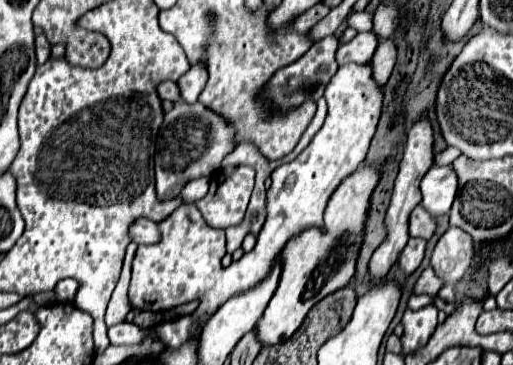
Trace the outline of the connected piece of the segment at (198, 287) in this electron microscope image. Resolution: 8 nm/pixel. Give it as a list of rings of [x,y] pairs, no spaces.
[[[345,64],[337,70],[333,80],[325,90],[329,104],[327,118],[321,130],[315,134],[311,144],[289,164],[279,166],[271,174],[271,186],[267,190],[267,218],[257,234],[257,244],[243,258],[231,262],[227,268],[221,264],[225,254],[225,232],[211,228],[197,206],[181,204],[165,222],[157,222],[161,230],[161,242],[153,245],[138,245],[132,262],[131,280],[128,289],[129,302],[139,310],[167,310],[185,302],[199,302],[195,308],[195,318],[183,316],[179,320],[169,320],[163,326],[141,328],[129,322],[109,328],[109,340],[115,346],[135,346],[145,338],[157,338],[165,348],[179,348],[193,340],[193,322],[207,314],[213,316],[217,308],[223,306],[231,296],[247,292],[261,284],[273,270],[273,264],[285,244],[299,232],[319,226],[323,222],[323,210],[327,200],[337,190],[337,186],[351,176],[363,162],[369,142],[375,134],[383,90],[373,82],[369,64]]]

